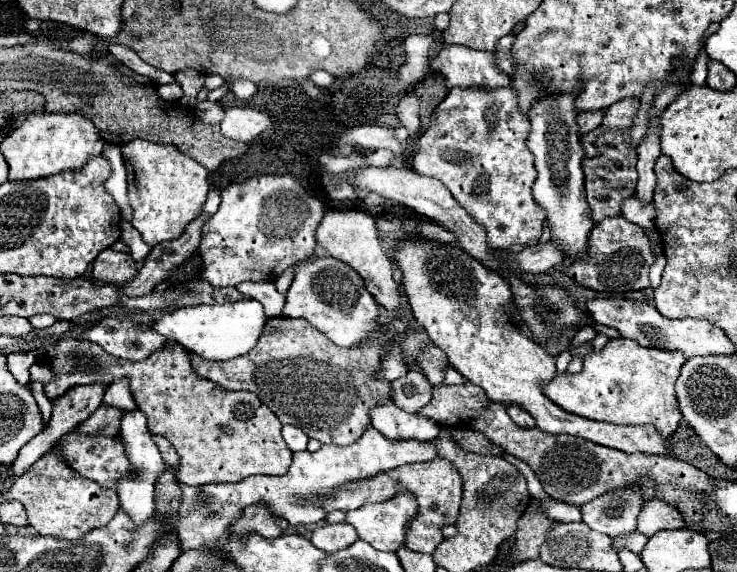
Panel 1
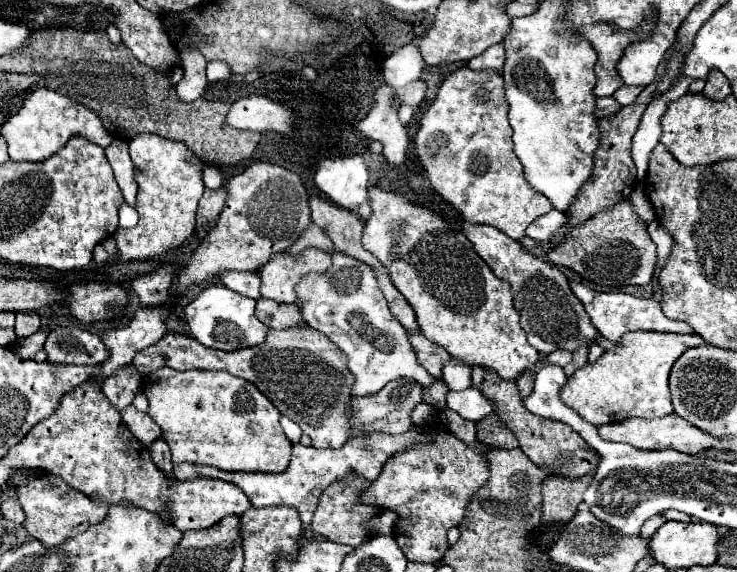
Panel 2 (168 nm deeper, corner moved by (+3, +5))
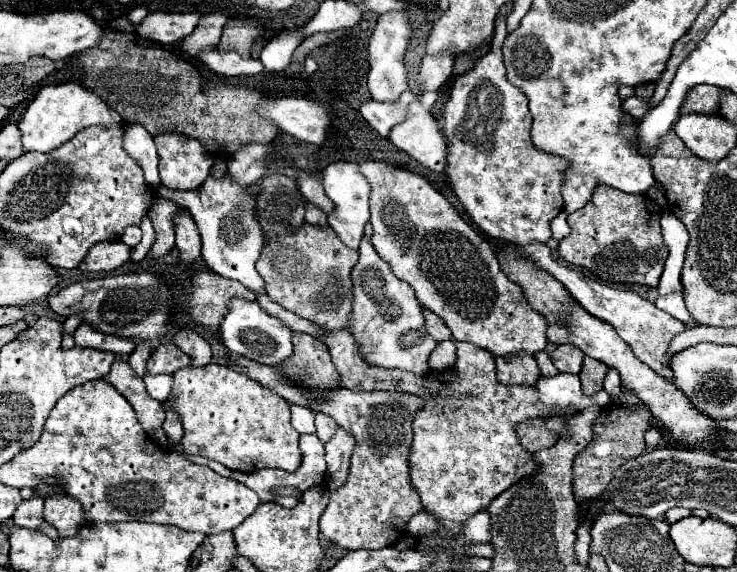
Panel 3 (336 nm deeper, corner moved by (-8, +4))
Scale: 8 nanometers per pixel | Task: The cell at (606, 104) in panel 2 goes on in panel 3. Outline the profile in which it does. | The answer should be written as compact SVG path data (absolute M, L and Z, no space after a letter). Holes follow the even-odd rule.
M629 97L629 99L623 101L621 109L623 109L627 115L631 115L633 119L639 121L639 119L643 119L643 115L647 113L647 109L649 109L649 101L639 99L639 97Z

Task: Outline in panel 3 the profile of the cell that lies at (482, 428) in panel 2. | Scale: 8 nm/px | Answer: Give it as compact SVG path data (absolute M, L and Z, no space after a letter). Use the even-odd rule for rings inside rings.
M535 417L535 419L527 419L523 423L517 425L517 435L519 435L519 443L525 451L535 453L541 449L547 449L551 445L557 443L557 435L547 431L543 425L543 419Z

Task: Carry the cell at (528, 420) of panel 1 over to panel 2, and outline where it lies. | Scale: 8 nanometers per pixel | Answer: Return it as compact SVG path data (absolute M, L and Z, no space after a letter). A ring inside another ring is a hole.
M522 372L516 378L516 384L518 384L518 390L520 390L522 398L526 398L528 394L532 394L532 388L534 388L534 376L532 376L532 372Z

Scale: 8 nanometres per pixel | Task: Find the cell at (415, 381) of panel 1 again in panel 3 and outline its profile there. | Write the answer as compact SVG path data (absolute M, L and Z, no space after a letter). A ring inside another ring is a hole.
M229 353L231 367L239 373L251 375L251 379L269 387L289 403L311 407L331 415L339 427L347 429L355 437L355 451L351 457L351 469L343 487L329 493L327 509L319 519L321 535L343 549L383 549L397 543L407 535L407 521L421 511L421 501L409 483L409 445L413 439L411 423L423 405L423 399L401 391L351 391L337 389L333 393L313 397L293 387L287 379L281 379L273 367L259 365L241 355Z

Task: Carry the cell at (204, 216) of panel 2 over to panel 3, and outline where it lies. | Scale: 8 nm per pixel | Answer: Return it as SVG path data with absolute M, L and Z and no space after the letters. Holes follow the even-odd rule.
M251 143L229 159L229 177L241 187L257 183L265 175L265 159L271 145Z

